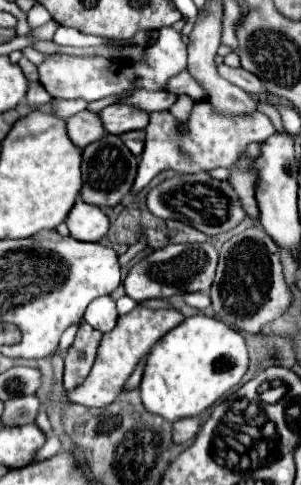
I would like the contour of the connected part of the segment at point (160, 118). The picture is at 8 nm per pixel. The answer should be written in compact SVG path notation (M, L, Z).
M199 100L193 104L193 110L185 126L169 110L153 112L149 126L145 128L147 140L145 140L145 150L141 154L133 192L139 192L141 188L145 188L163 170L173 170L179 174L197 174L197 172L209 172L219 166L229 168L237 162L239 154L245 150L247 144L263 142L273 132L275 128L271 120L257 110L255 114L227 116L227 114L219 114L217 110L213 110L207 100Z

